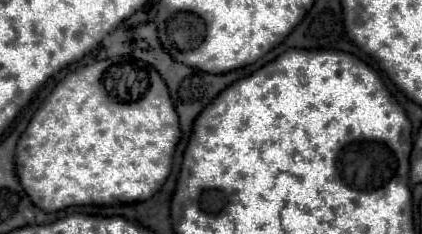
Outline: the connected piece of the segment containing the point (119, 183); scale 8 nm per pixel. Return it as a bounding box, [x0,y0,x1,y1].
[17,60,181,212]

